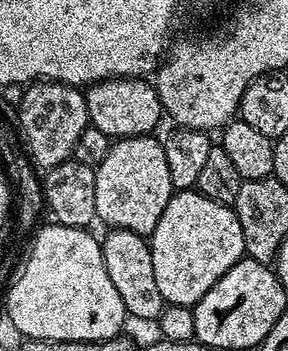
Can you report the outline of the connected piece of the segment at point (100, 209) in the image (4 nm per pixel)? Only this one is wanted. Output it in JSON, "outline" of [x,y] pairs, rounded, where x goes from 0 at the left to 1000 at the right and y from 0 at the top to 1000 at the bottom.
{"outline":[[[538,385],[438,387],[406,396],[389,425],[354,450],[347,467],[330,470],[337,541],[330,544],[330,584],[337,630],[354,632],[378,652],[434,650],[503,678],[524,675],[535,644],[549,644],[549,621],[563,621],[563,598],[576,598],[576,575],[590,575],[601,553],[590,519],[590,470],[576,462],[576,427]]]}

